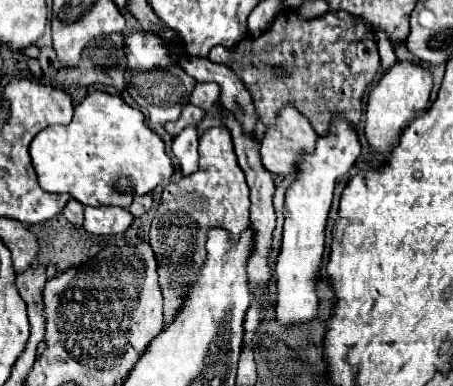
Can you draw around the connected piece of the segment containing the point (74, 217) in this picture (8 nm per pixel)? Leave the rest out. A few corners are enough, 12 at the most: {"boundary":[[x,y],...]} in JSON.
{"boundary":[[68,200],[64,214],[72,224],[84,222],[84,206]]}

